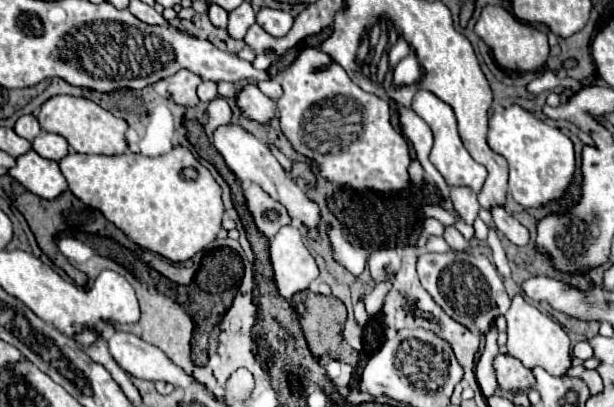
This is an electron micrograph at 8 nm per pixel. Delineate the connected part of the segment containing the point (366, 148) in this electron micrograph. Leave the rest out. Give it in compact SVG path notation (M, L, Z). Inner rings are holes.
M304 49L282 73L282 89L284 95L278 99L280 127L300 155L320 165L320 177L336 185L384 193L398 191L410 181L408 143L390 125L388 101L362 91L326 53ZM326 61L330 61L330 69L314 73L314 65L326 65Z

